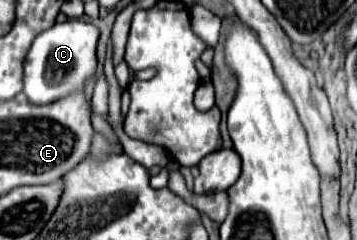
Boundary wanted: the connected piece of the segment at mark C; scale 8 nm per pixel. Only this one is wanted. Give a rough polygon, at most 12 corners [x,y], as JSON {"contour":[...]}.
{"contour":[[66,20],[38,34],[24,94],[50,104],[96,74],[100,30]]}

